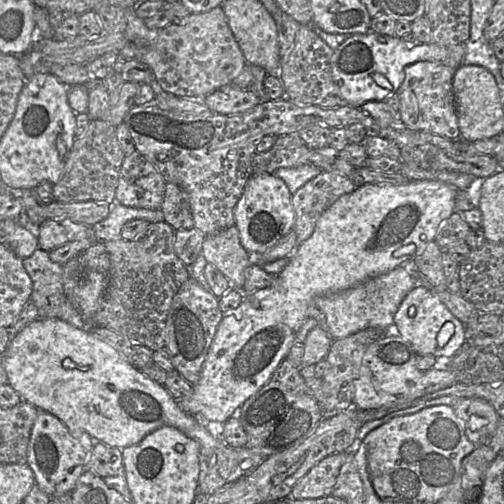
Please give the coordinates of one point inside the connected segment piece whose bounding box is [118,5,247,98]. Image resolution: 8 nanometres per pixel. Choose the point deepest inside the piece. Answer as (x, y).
(193, 60)

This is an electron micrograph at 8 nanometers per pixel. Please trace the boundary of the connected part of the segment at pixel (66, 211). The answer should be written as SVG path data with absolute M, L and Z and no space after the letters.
M53 201L43 206L43 222L47 219L70 219L75 223L92 227L104 220L110 213L111 204L84 201L63 203Z

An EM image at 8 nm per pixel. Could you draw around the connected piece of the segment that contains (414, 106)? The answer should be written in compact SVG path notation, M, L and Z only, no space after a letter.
M420 61L405 67L405 78L397 95L400 100L398 118L407 128L448 139L461 139L452 88L454 71L441 62L431 61Z

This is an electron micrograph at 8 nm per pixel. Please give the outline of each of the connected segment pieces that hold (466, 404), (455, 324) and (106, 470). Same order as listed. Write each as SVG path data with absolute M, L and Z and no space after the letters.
M475 397L463 398L454 411L464 422L466 436L476 447L488 444L496 431L499 419L489 402Z
M421 285L409 291L400 303L392 330L408 341L417 355L430 354L435 358L453 357L469 335L465 325L437 297L437 292Z
M92 439L92 446L85 470L91 471L101 478L114 476L124 471L120 448L109 447L96 439Z

